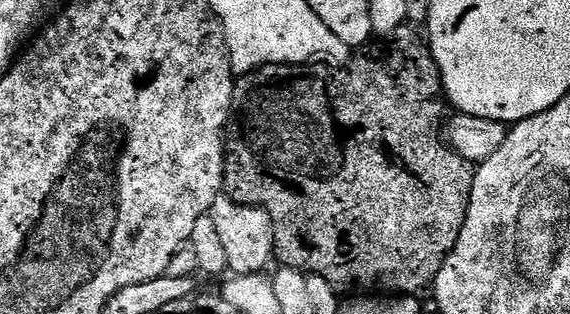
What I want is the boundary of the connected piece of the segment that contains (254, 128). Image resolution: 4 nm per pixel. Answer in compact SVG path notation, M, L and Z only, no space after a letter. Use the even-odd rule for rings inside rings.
M410 23L401 25L394 32L387 49L367 48L355 52L341 67L331 67L326 63L265 65L250 73L243 73L235 80L230 124L226 126L224 134L226 158L222 188L225 196L236 203L260 207L268 219L272 219L274 257L282 260L279 262L285 268L300 269L307 275L328 279L328 283L342 291L358 289L354 291L373 291L378 295L422 295L425 289L427 292L433 286L440 267L444 267L444 259L448 259L456 247L456 239L460 239L460 231L468 215L476 169L472 162L446 144L440 132L448 110L442 76L434 62L434 54L430 52L427 38L418 33L419 30Z

